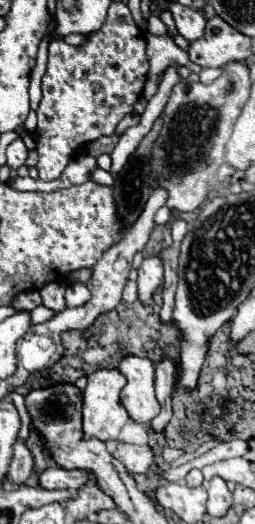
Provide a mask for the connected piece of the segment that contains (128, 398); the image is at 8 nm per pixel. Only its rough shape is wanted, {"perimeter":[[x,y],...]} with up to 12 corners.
{"perimeter":[[125,357],[121,405],[135,423],[159,413],[155,367],[147,357]]}

